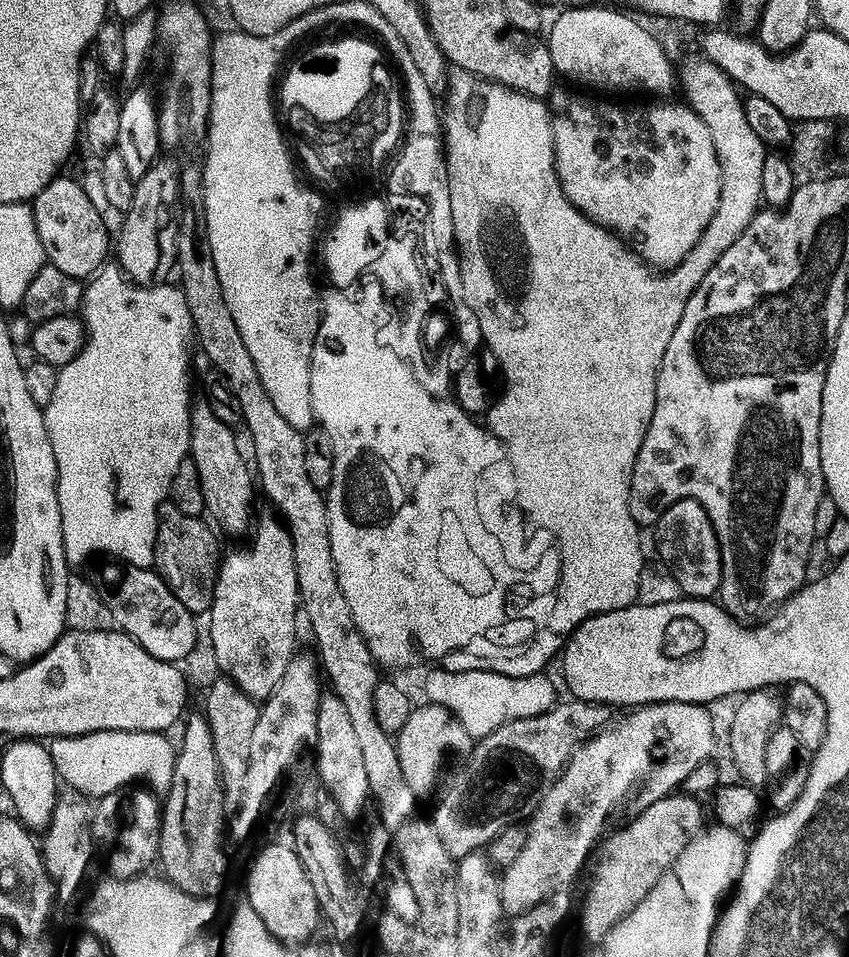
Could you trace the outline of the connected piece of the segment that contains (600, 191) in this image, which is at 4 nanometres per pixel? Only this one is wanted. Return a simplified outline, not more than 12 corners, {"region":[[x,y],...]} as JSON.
{"region":[[560,87],[556,173],[649,268],[678,267],[722,194],[684,102]]}

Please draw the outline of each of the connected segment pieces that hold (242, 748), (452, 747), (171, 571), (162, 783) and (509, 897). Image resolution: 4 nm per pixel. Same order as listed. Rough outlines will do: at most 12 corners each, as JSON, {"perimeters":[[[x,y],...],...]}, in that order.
{"perimeters":[[[227,678],[206,690],[225,797],[239,801],[261,705]],[[429,702],[395,742],[416,797],[437,795],[448,760],[469,747],[466,726]],[[160,508],[155,569],[195,616],[212,608],[215,529]],[[90,732],[51,745],[56,775],[103,798],[172,788],[158,732]],[[649,704],[577,748],[502,876],[547,904],[613,826],[711,761],[705,705]]]}

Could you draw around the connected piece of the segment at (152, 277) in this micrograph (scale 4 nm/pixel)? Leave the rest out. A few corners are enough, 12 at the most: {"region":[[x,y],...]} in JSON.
{"region":[[159,160],[135,183],[114,242],[120,270],[153,287],[176,268],[180,180]]}

